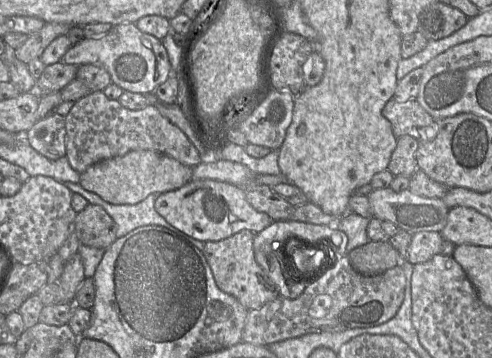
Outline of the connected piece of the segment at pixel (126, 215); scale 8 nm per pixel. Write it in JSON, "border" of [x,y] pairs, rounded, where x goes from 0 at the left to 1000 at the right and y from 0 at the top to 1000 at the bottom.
{"border":[[[140,506],[118,508],[134,520],[148,539],[159,539],[169,547],[181,567],[203,573],[232,615],[236,626],[238,665],[250,662],[272,640],[289,631],[323,628],[352,642],[360,654],[376,656],[380,662],[380,670],[411,704],[411,696],[415,690],[413,673],[390,665],[358,640],[317,592],[313,567],[327,539],[309,539],[278,570],[238,573],[215,564],[197,542],[173,531],[159,511],[150,514]]]}

